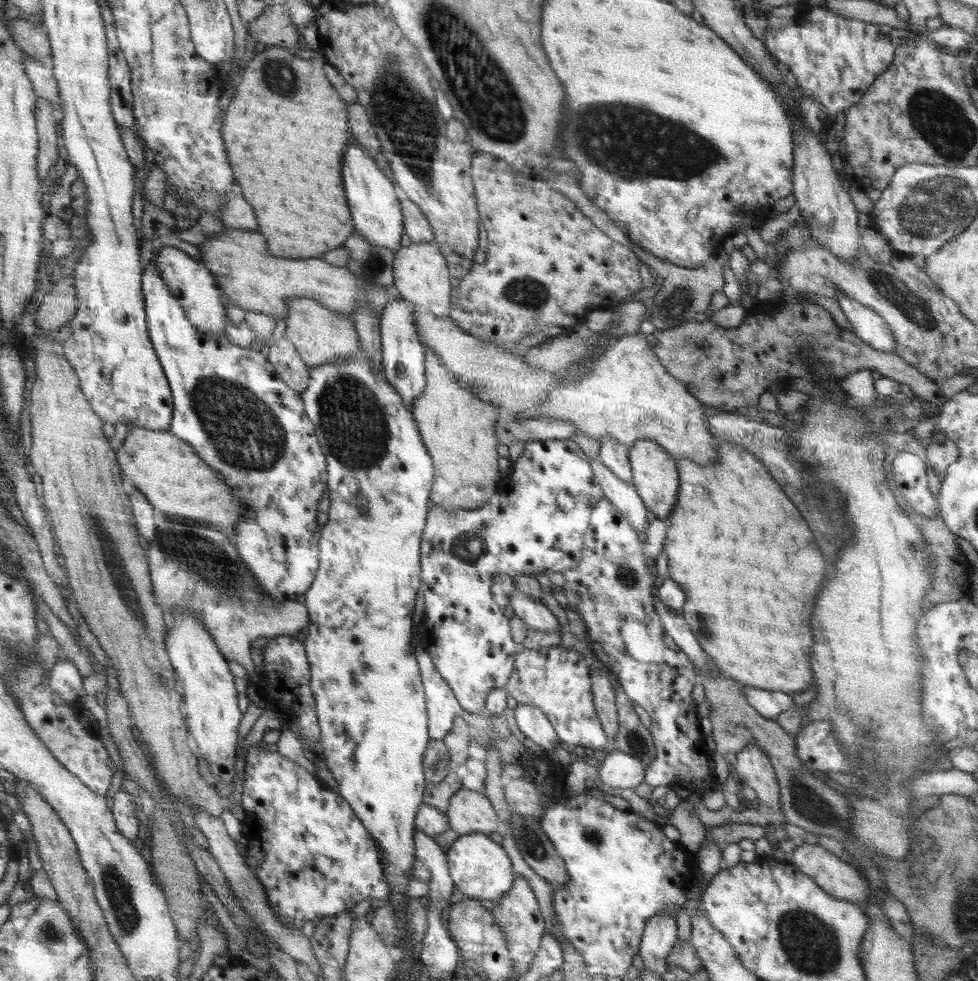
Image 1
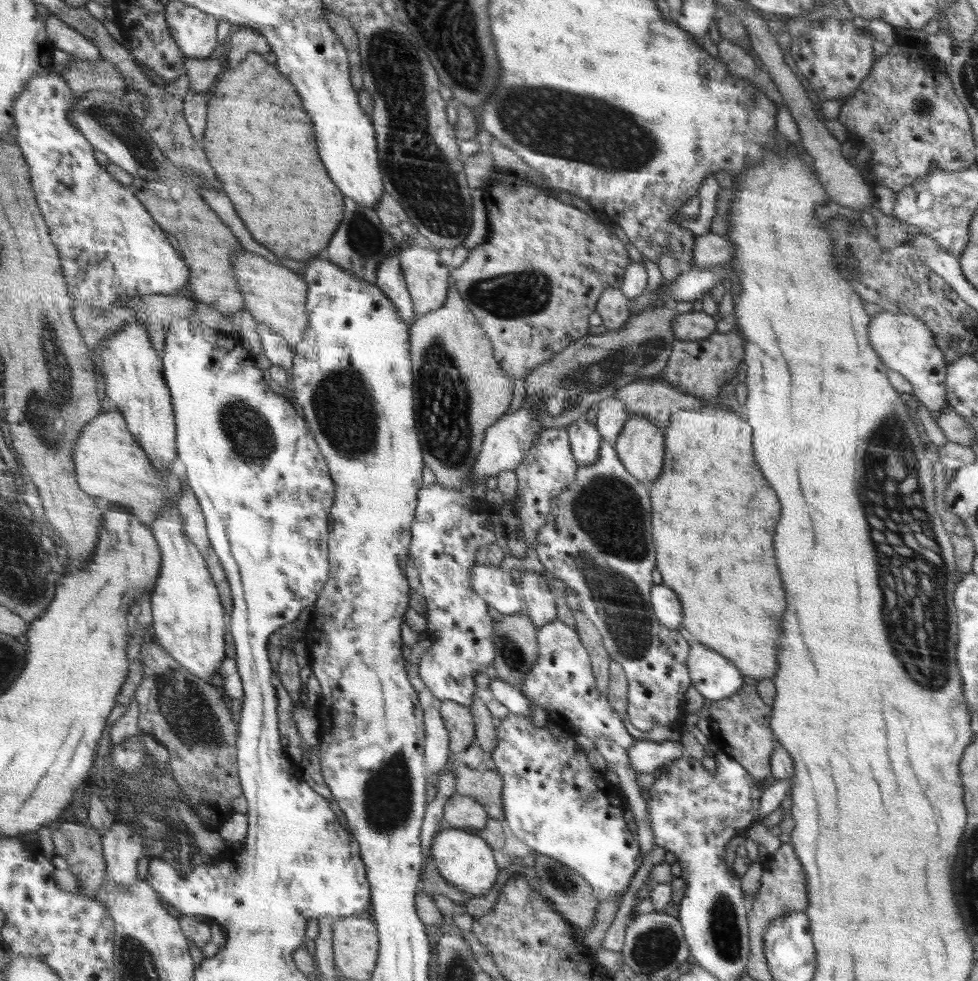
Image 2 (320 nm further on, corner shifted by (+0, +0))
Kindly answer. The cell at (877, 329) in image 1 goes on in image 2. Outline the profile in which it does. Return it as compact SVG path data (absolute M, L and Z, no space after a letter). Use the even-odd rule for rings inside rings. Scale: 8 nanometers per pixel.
M882 311L874 314L868 327L871 346L879 354L882 362L892 371L899 372L913 386L912 394L920 400L936 422L946 407L947 362L935 343L929 326L918 317Z

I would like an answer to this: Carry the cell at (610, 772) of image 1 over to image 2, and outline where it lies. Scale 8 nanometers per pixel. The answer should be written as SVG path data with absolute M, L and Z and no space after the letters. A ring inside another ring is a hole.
M637 740L633 747L626 749L626 754L628 754L630 764L636 773L653 773L656 768L662 768L669 761L675 761L682 757L682 751L683 745L680 741Z

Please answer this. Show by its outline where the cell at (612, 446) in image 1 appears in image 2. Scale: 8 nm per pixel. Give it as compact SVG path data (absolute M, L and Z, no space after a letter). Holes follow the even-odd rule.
M618 397L600 401L596 425L601 438L616 446L618 435L624 430L629 417L626 404L622 404L622 400L618 400Z

